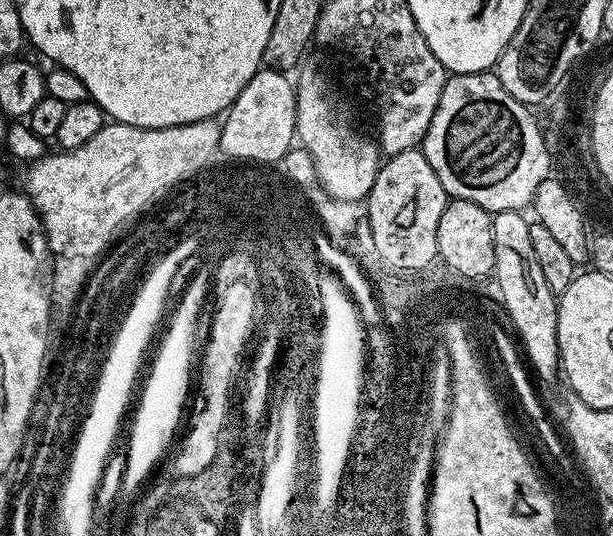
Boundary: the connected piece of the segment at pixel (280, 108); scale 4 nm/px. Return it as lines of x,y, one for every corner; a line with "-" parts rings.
262,67
239,91
235,103
224,114
221,121
221,147
220,152
235,158
241,163
275,163
280,162
282,157
295,145
297,137
297,87
292,80
288,81
286,74
279,69

